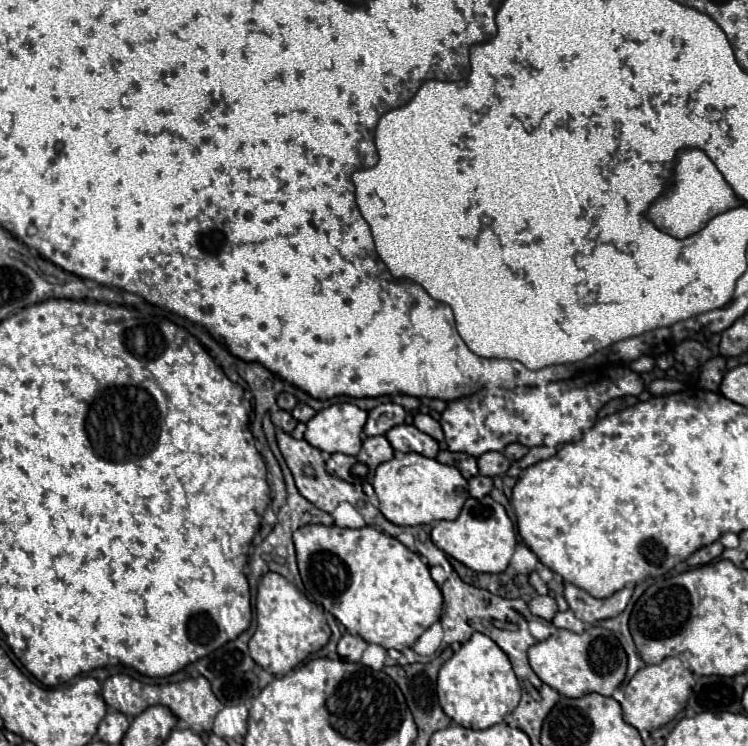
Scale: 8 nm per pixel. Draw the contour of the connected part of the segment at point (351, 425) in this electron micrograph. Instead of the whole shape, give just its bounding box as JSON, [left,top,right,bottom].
[305,404,367,454]

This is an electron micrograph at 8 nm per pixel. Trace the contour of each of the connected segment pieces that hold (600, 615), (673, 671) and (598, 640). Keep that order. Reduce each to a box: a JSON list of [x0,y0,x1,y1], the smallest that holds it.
[[565,584,633,624],[621,656,695,730],[529,626,627,698]]

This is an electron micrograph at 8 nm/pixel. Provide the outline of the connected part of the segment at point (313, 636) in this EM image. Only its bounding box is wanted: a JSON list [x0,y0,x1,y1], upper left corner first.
[249,572,331,676]

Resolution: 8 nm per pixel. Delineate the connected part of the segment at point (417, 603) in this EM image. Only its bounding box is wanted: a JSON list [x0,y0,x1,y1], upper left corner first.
[293,524,443,652]

